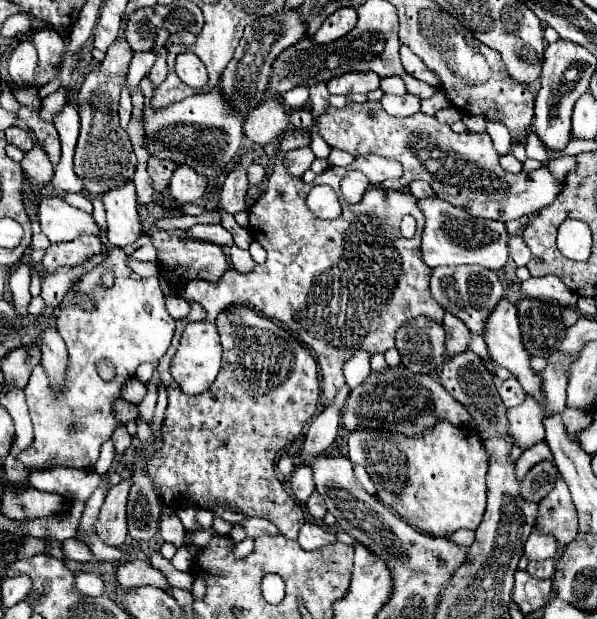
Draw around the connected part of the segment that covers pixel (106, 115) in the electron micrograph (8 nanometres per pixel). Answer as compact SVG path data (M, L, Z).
M116 37L116 41L108 47L104 61L98 63L88 73L78 93L78 113L80 113L82 129L74 153L74 173L80 177L84 191L90 195L100 195L110 187L120 187L120 183L132 179L136 169L136 155L132 151L130 139L118 123L118 99L120 99L122 85L126 81L132 55L134 51L128 45L128 41L124 37Z

